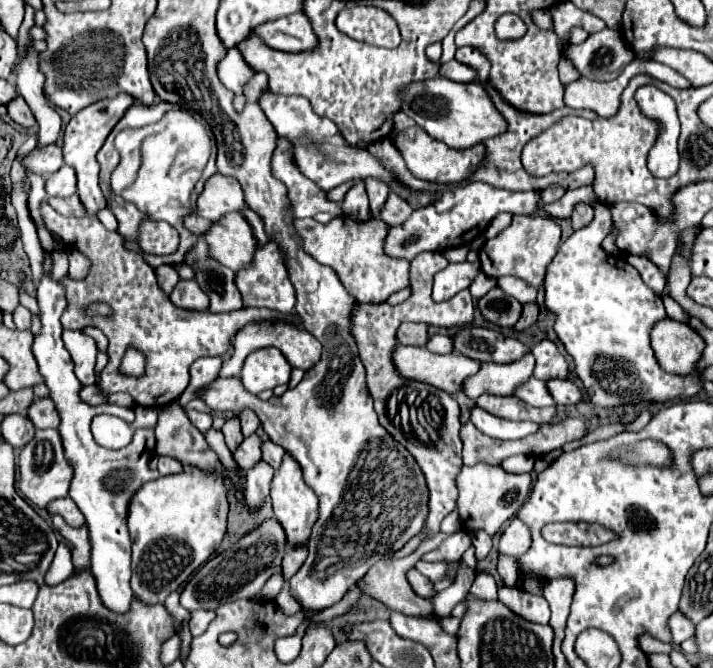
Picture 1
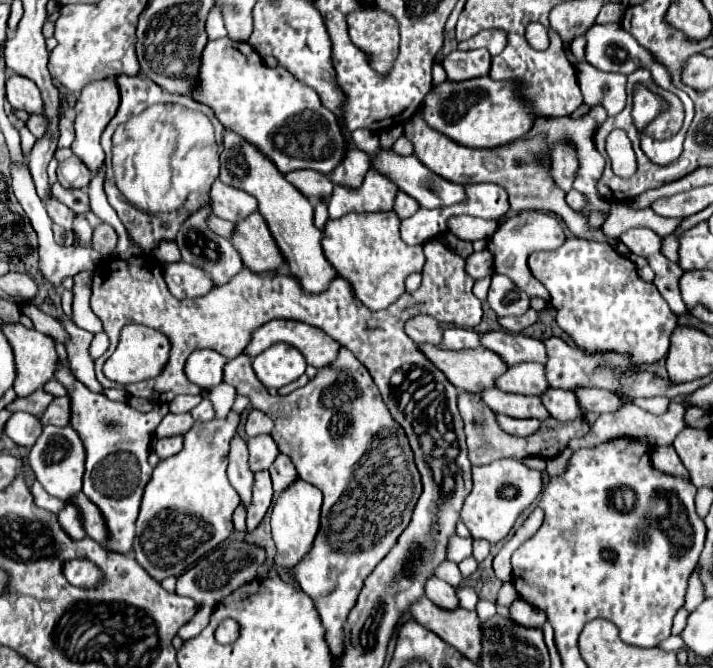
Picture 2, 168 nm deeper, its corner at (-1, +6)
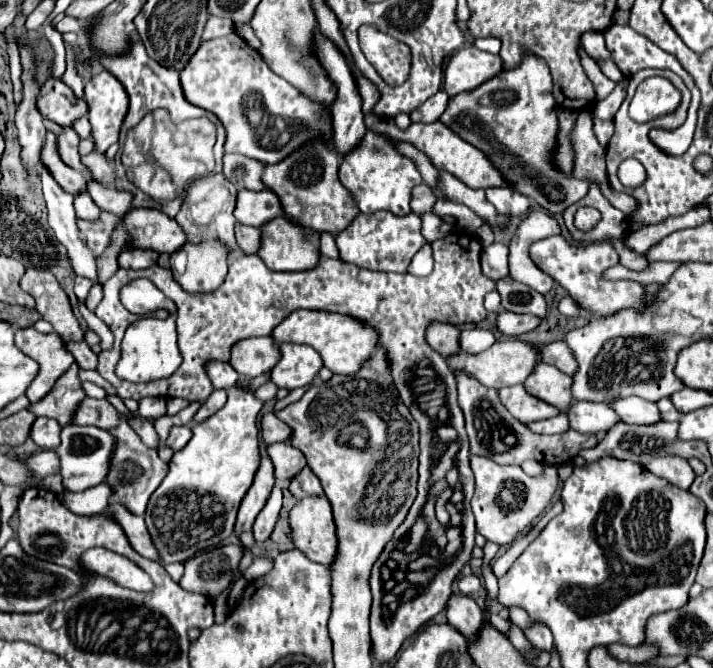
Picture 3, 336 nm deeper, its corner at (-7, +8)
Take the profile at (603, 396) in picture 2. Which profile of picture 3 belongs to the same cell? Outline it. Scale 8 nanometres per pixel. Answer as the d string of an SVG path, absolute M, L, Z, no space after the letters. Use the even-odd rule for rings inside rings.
M627 397L627 399L617 399L611 403L613 409L619 413L623 423L633 423L633 425L651 425L661 421L661 411L655 403L643 401L639 397Z

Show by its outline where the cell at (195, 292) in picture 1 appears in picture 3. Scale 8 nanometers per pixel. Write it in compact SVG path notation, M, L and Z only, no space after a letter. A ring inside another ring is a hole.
M213 239L201 241L197 245L185 243L183 249L185 252L179 251L173 263L173 271L175 269L185 271L181 275L175 271L175 279L181 283L181 287L189 293L215 291L227 275L229 265L227 247L223 247L223 243Z

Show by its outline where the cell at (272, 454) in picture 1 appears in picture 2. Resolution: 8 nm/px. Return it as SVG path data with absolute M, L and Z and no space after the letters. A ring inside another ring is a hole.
M283 453L277 455L277 461L269 467L269 473L271 473L271 479L273 479L275 493L281 493L285 487L289 487L297 479L297 471L295 471L293 463Z

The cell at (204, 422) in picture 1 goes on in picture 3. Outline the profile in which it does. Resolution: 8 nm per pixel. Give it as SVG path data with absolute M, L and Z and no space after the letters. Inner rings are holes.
M213 391L213 393L209 395L209 399L207 399L207 401L201 405L201 409L197 411L195 421L201 423L201 421L209 419L211 415L215 415L215 413L225 405L225 401L227 401L227 393L225 393L225 391Z

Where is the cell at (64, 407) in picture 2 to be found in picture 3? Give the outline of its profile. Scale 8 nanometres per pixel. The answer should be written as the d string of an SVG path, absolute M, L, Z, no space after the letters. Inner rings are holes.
M85 397L73 421L75 425L95 425L95 427L103 427L111 431L119 425L119 411L107 399Z

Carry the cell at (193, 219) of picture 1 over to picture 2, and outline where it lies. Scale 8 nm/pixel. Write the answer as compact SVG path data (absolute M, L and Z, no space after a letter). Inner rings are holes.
M209 215L207 217L207 225L209 229L213 229L213 233L221 235L221 237L229 237L231 231L233 231L233 223L231 221L225 221L225 219L219 219L215 215Z

